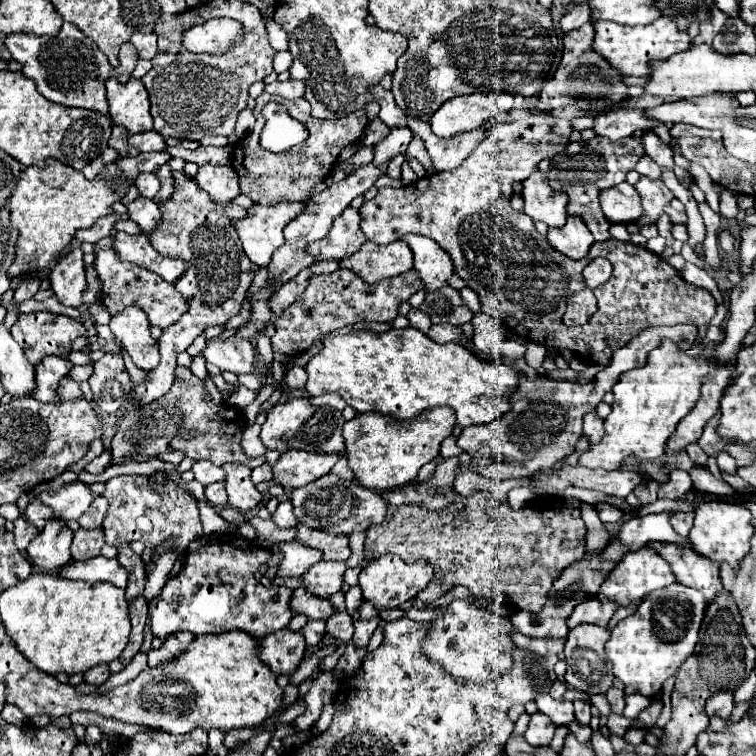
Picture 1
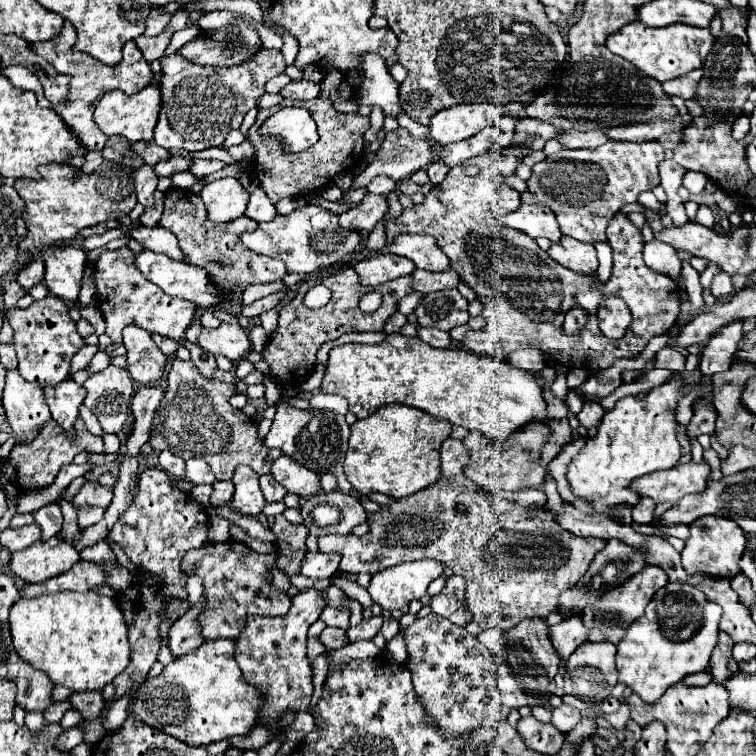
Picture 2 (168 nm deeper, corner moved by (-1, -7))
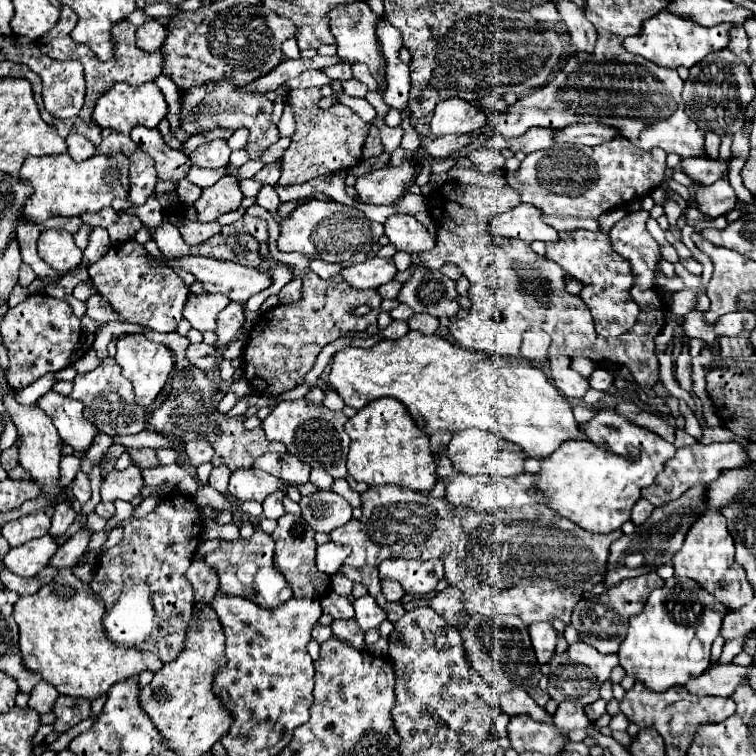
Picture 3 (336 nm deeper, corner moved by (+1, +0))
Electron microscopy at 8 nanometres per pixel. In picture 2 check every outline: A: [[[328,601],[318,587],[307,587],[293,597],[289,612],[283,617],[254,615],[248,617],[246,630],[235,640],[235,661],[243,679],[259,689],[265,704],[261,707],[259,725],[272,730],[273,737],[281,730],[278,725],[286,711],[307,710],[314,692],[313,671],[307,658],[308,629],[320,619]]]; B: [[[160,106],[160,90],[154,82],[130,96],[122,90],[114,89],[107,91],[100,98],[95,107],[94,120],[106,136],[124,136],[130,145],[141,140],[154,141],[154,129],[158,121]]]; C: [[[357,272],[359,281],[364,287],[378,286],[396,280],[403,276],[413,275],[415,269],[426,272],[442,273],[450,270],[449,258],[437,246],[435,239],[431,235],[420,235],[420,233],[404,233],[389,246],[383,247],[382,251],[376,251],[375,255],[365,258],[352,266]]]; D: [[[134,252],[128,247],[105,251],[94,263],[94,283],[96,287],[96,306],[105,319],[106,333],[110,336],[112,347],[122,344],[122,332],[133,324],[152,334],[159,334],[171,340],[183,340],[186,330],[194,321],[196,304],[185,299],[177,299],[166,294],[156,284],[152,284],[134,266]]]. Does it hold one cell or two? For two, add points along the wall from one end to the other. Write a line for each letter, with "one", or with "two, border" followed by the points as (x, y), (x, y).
A: one
B: one
C: two, border (382, 252), (403, 255), (416, 268)
D: one

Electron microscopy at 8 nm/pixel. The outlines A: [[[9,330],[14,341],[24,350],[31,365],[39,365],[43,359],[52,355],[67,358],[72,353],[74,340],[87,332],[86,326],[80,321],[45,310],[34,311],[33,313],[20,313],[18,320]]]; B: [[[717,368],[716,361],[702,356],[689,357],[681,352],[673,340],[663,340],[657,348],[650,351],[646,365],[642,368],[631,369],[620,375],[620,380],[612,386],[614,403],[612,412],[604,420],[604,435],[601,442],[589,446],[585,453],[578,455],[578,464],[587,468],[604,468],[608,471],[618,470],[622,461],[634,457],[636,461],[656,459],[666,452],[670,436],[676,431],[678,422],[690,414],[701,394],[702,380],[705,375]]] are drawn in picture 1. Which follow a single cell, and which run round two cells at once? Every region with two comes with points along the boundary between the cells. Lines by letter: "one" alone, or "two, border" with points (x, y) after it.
A: one
B: one

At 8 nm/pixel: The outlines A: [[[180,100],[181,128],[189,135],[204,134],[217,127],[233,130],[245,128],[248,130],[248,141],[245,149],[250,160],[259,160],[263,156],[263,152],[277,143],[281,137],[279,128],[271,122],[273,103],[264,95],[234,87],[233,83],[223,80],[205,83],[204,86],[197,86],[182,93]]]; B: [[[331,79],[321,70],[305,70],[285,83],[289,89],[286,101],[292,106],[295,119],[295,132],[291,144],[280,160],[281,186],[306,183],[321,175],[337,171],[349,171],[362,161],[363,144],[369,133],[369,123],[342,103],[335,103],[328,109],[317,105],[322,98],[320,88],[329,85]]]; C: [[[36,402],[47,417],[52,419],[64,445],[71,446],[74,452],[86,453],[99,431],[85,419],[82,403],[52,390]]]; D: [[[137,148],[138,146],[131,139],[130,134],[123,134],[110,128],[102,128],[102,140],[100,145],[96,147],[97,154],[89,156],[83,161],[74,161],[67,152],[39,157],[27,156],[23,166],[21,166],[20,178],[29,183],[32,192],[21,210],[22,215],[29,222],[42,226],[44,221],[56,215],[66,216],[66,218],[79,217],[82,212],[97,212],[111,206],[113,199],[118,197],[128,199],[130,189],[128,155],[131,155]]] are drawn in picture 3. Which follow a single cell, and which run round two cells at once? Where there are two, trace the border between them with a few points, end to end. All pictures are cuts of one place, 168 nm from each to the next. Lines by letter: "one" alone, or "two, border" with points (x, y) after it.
A: one
B: two, border (319, 88), (316, 86), (298, 87), (292, 88), (289, 91)
C: one
D: two, border (97, 154), (121, 152), (127, 156)

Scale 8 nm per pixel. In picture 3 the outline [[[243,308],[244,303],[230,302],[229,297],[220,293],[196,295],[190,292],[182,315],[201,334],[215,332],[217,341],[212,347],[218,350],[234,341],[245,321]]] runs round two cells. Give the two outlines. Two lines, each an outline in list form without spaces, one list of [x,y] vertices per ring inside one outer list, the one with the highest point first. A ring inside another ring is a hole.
[[[189,293],[186,299],[183,318],[189,321],[192,328],[200,331],[201,334],[207,331],[216,331],[216,318],[218,313],[223,311],[229,305],[230,299],[220,293],[203,293],[196,295]]]
[[[230,302],[223,311],[218,313],[216,318],[216,331],[217,341],[215,341],[214,349],[218,350],[221,347],[228,346],[234,341],[237,331],[245,321],[243,313],[244,303]]]

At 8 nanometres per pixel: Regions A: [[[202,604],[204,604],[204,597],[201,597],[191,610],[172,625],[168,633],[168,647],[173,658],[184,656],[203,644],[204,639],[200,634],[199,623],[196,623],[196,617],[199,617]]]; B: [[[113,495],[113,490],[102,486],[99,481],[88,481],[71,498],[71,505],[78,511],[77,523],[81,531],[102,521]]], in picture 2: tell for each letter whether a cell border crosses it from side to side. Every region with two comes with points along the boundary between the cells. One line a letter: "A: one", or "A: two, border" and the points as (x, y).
A: one
B: two, border (105, 509), (101, 506), (90, 506), (81, 508), (78, 511)

